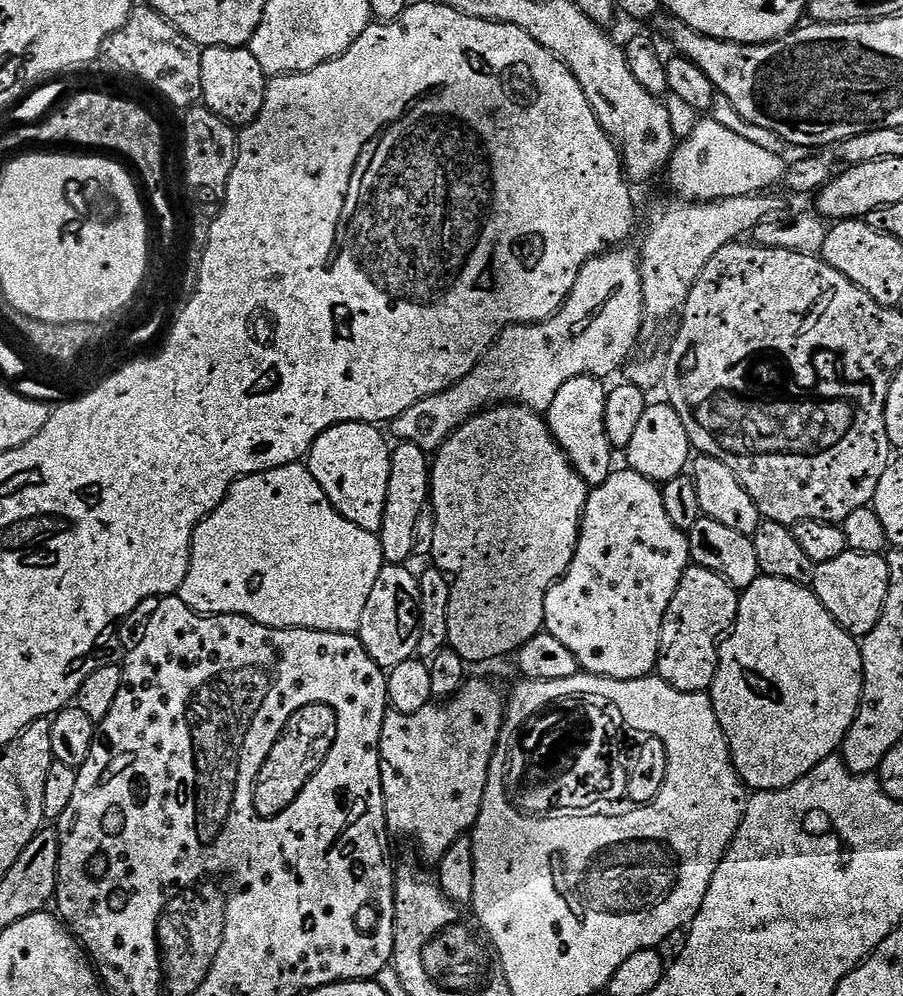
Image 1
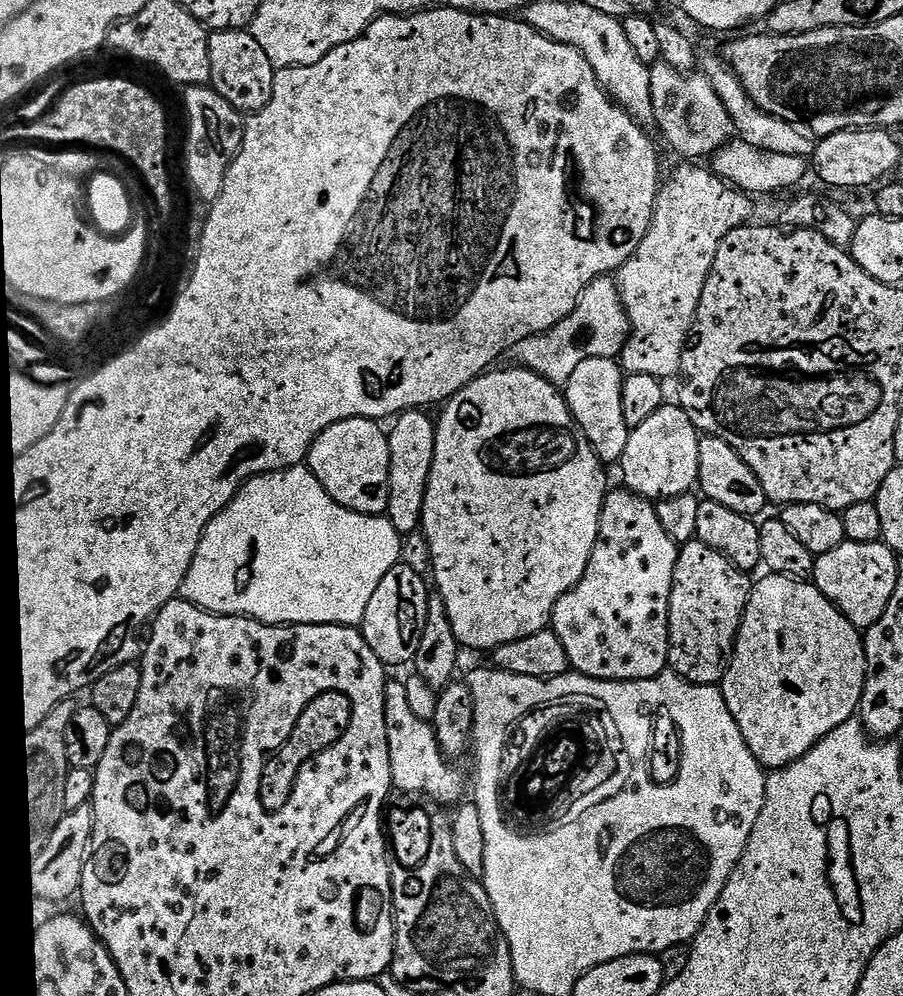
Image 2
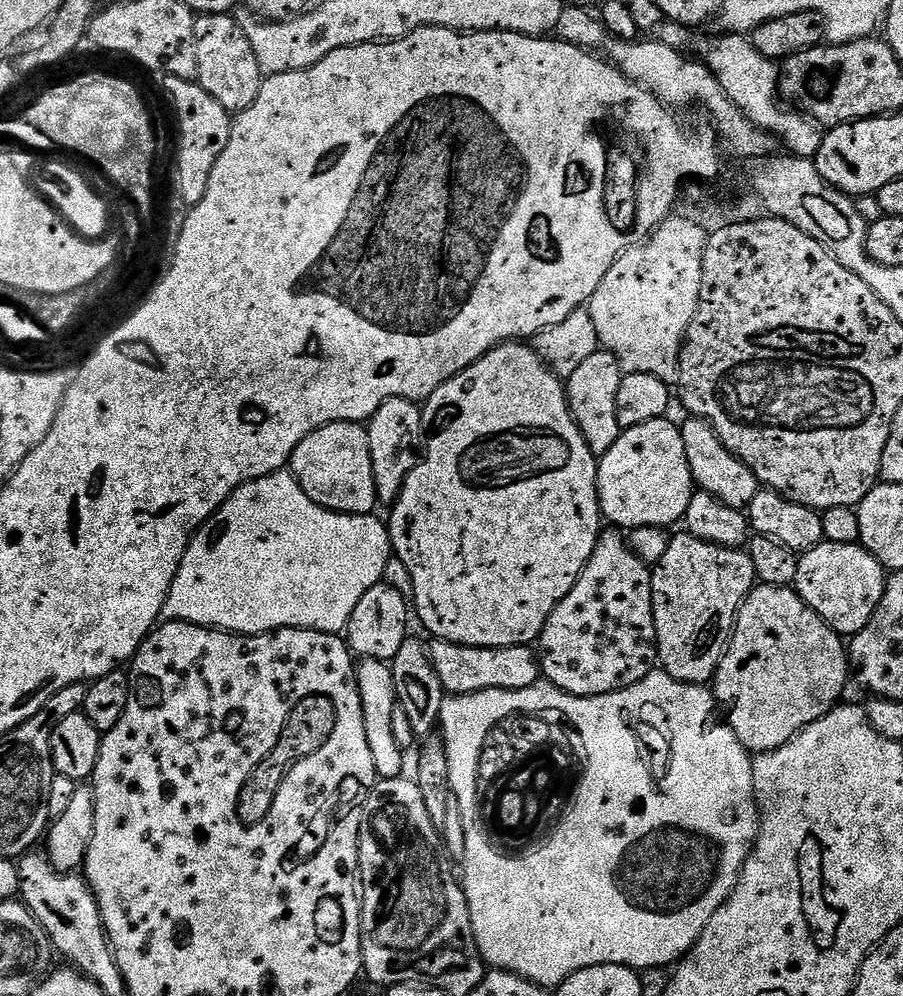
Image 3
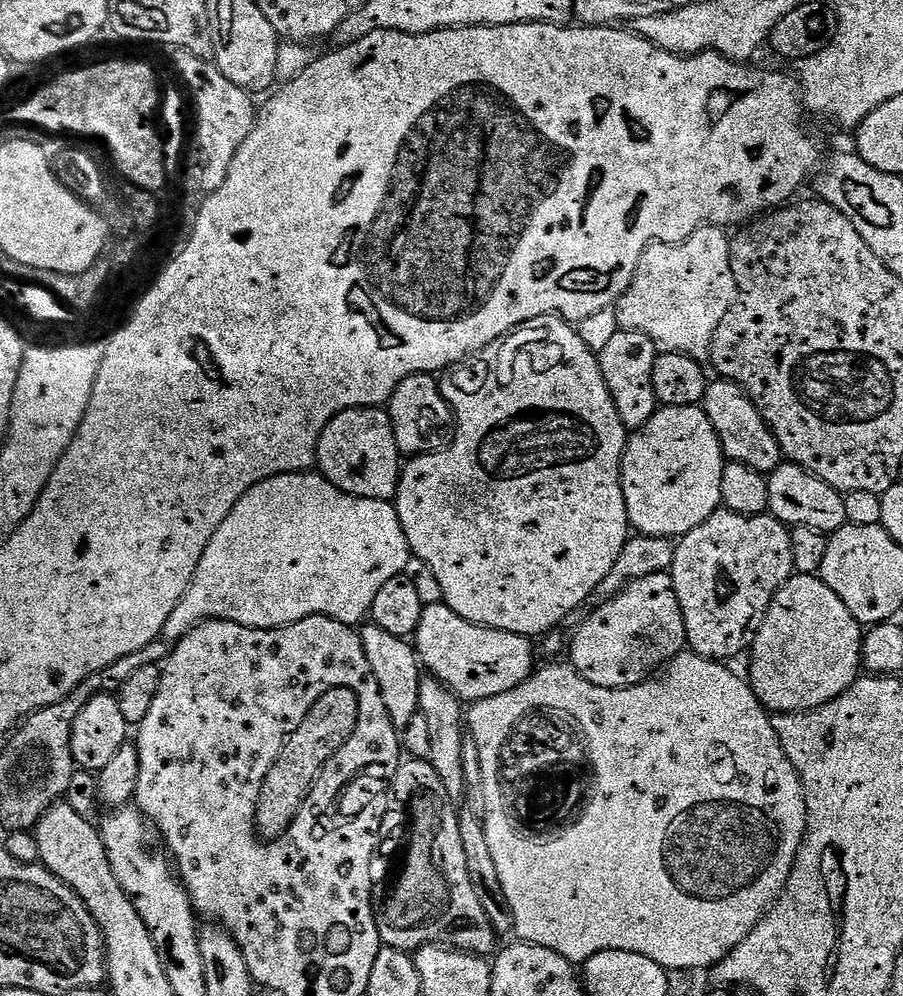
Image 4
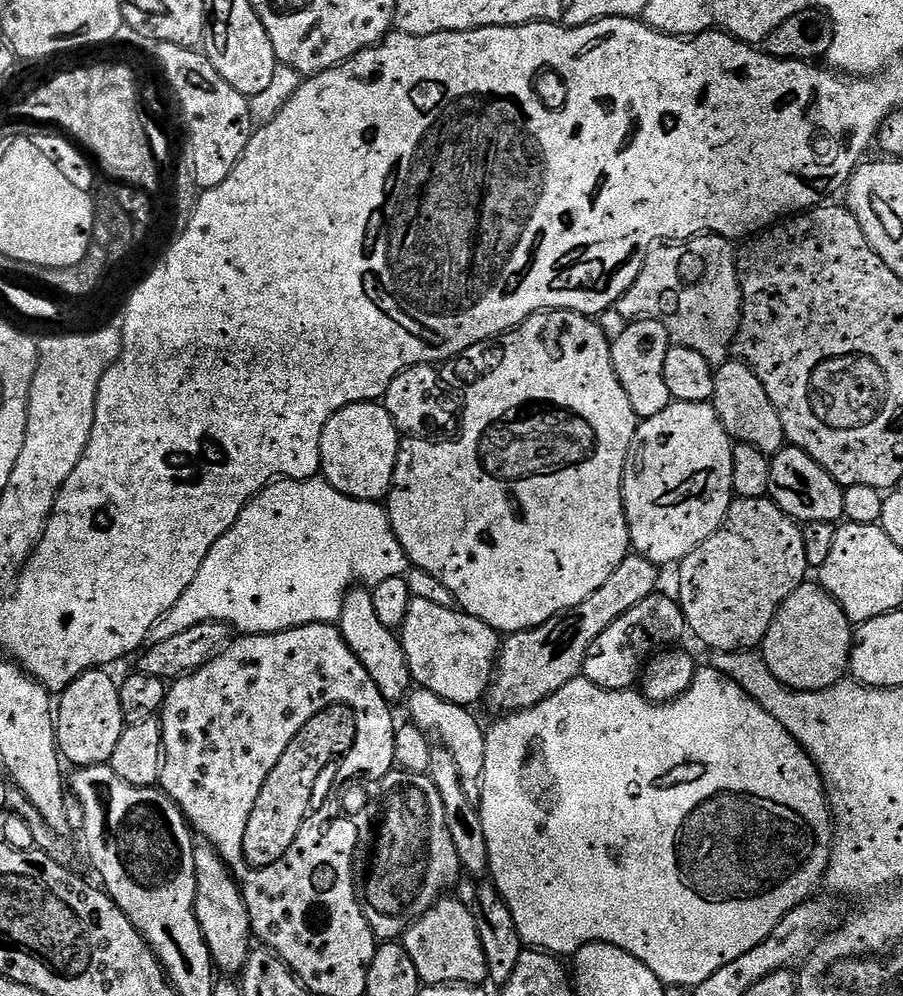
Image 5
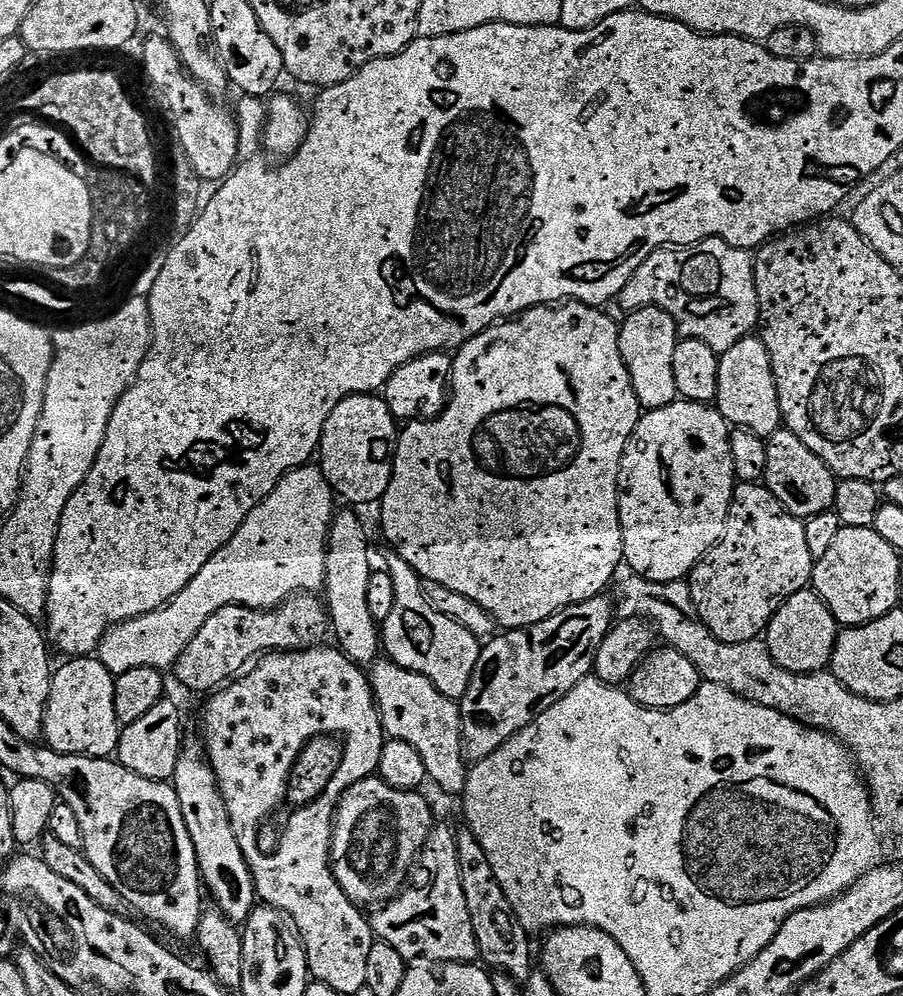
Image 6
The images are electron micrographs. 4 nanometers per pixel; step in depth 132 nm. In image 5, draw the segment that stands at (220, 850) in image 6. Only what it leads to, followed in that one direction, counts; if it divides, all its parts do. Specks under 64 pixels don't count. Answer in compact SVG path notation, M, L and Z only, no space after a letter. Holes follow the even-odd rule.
M197 845L194 862L195 916L198 918L203 937L206 938L213 967L225 977L237 977L243 973L245 963L248 961L248 953L254 947L250 914L246 910L246 902L240 892L240 885L236 883L236 879L232 876L227 864L212 849L211 845Z

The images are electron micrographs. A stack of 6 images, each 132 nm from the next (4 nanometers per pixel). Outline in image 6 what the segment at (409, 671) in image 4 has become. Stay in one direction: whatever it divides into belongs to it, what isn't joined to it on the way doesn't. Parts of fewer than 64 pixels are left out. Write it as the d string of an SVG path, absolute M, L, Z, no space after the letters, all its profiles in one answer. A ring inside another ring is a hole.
M337 511L328 531L328 553L322 599L328 610L330 632L341 652L361 666L371 666L382 656L382 632L378 622L370 614L367 604L368 587L374 571L368 557L368 532L360 521L359 511Z

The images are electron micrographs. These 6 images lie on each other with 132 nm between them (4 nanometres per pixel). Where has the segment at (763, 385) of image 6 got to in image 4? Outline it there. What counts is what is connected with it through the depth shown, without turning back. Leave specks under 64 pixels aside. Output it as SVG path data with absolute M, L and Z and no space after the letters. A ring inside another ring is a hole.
M716 378L705 387L702 407L704 413L710 418L710 422L716 431L716 437L720 440L720 449L731 463L740 464L752 472L773 472L782 462L780 443L774 438L772 431L768 429L760 411L744 393L739 384L733 384L731 380Z

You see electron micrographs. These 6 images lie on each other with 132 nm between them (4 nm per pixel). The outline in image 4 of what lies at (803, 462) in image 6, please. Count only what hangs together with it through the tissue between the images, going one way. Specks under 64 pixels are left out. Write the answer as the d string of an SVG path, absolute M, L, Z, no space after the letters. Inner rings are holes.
M781 462L773 472L767 473L766 479L770 490L768 512L781 524L831 534L848 523L844 496L806 469L791 462Z

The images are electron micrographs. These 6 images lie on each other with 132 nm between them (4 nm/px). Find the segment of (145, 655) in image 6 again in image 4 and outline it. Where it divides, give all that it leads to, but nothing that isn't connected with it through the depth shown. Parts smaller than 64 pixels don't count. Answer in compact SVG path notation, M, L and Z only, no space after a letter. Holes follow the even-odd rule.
M315 471L287 472L281 476L271 476L262 482L258 482L226 514L226 522L214 530L214 538L206 546L206 554L202 554L202 562L198 562L198 570L194 570L194 578L178 606L174 606L174 614L166 618L163 639L168 642L175 642L182 639L190 630L199 626L201 620L225 620L226 622L238 622L247 628L284 628L287 624L297 624L299 620L305 620L311 616L328 616L349 626L359 625L359 620L369 615L372 610L374 598L378 598L378 590L386 586L396 576L401 575L410 559L408 539L402 530L402 522L396 513L396 505L392 500L359 500L356 496L343 494L331 494L324 500L324 488L329 487L325 476Z

